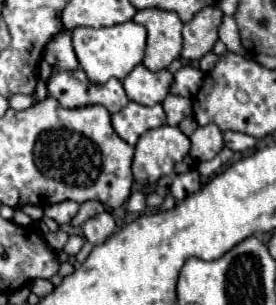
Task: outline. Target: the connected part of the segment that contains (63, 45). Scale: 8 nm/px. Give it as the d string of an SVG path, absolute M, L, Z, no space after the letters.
M62 31L56 35L56 43L48 43L46 45L46 53L44 59L52 65L54 71L60 69L78 69L78 59L74 55L72 49L72 41L70 41L70 31Z

